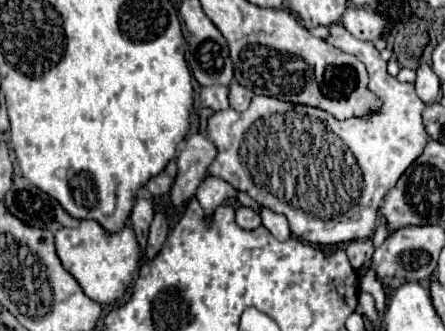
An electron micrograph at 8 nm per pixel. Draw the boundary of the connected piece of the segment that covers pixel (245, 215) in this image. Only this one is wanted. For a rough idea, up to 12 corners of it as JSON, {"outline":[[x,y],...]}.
{"outline":[[236,208],[236,222],[244,230],[262,226],[260,214],[254,210]]}

